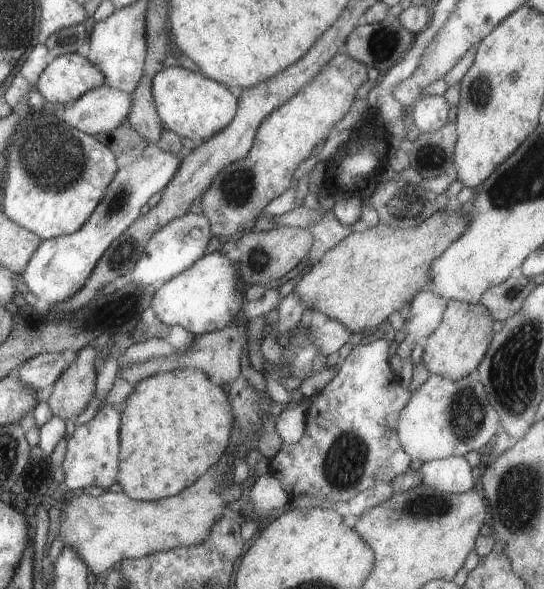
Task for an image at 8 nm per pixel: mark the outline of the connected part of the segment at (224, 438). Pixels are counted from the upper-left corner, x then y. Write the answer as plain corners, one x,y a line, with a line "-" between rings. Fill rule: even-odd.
177,368
149,375
133,385
120,410
119,465
115,481
127,497
139,501
157,501
166,498
203,475
225,454
229,443
234,415
218,383
210,380
200,369

